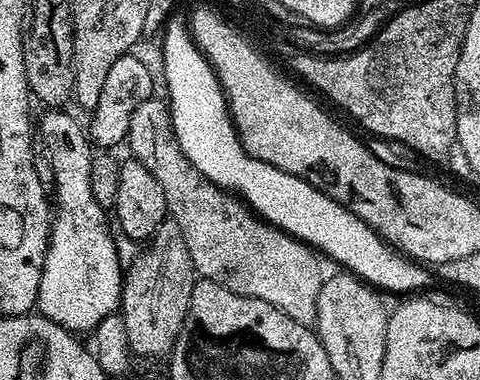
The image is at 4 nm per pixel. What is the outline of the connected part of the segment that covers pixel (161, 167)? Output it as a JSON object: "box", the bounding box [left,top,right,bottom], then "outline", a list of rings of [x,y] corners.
{"box":[126,97,326,327],"outline":[[[163,97],[147,98],[142,100],[142,104],[138,104],[138,108],[134,108],[126,146],[132,149],[131,157],[141,162],[150,171],[150,176],[158,180],[162,193],[166,195],[171,221],[182,232],[182,240],[186,240],[186,248],[190,248],[190,260],[194,260],[194,268],[201,279],[222,284],[227,290],[233,290],[242,296],[266,300],[266,304],[274,304],[274,308],[298,320],[298,324],[315,327],[318,294],[326,279],[324,274],[320,275],[321,259],[317,251],[299,238],[293,238],[291,234],[269,226],[235,193],[206,180],[206,176],[202,176],[202,172],[198,172],[198,168],[194,168],[194,164],[190,164],[190,160],[182,152],[176,134],[172,131],[172,111]]]}

